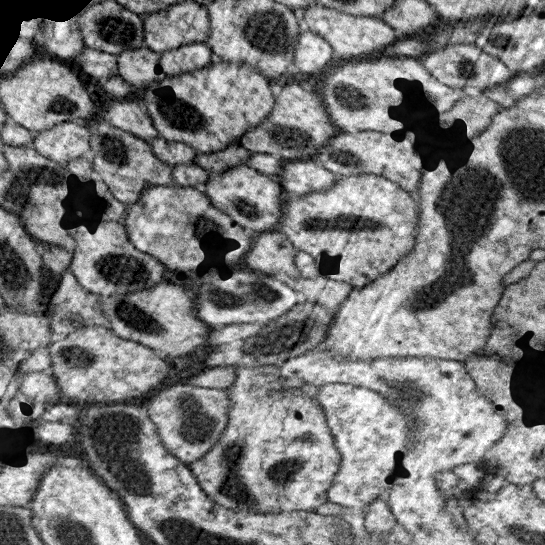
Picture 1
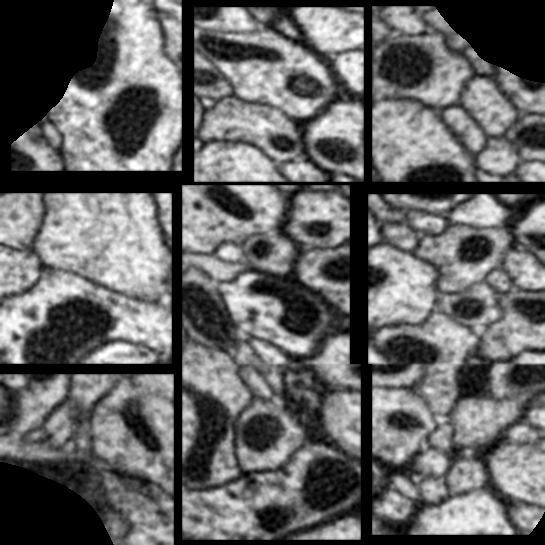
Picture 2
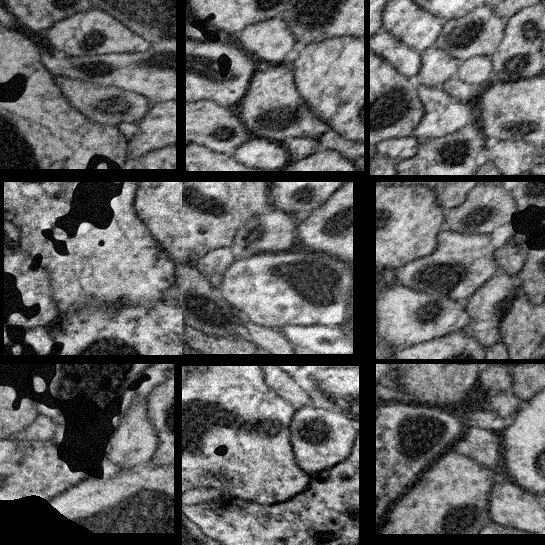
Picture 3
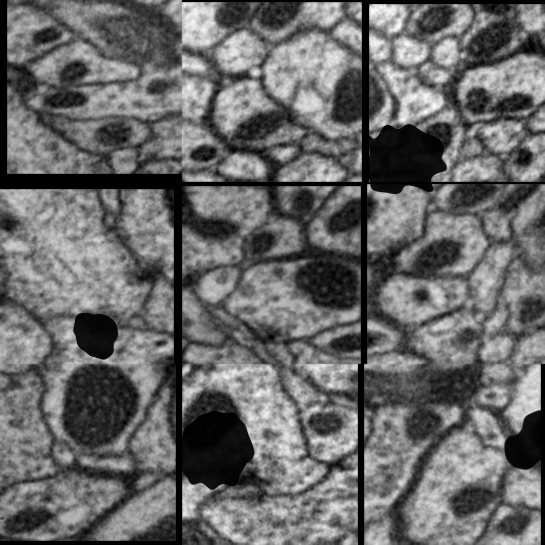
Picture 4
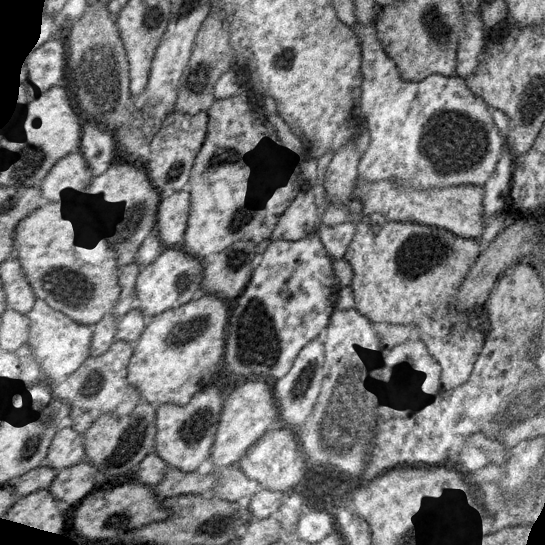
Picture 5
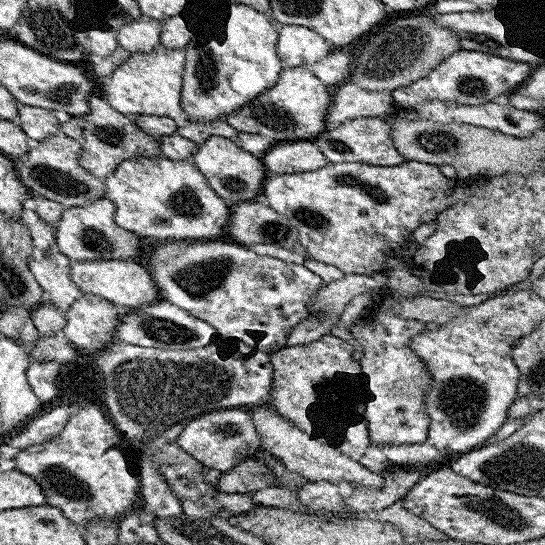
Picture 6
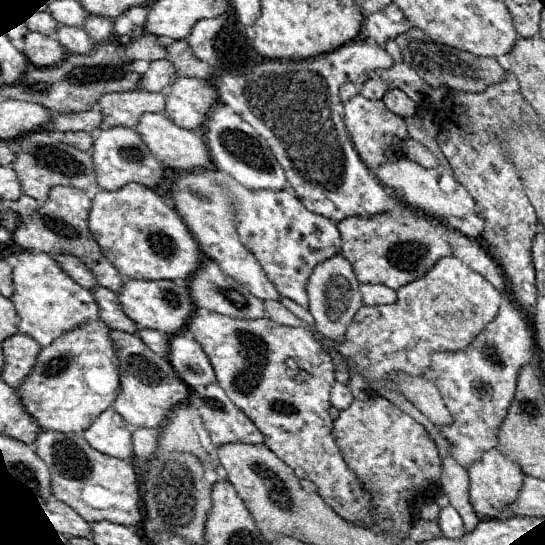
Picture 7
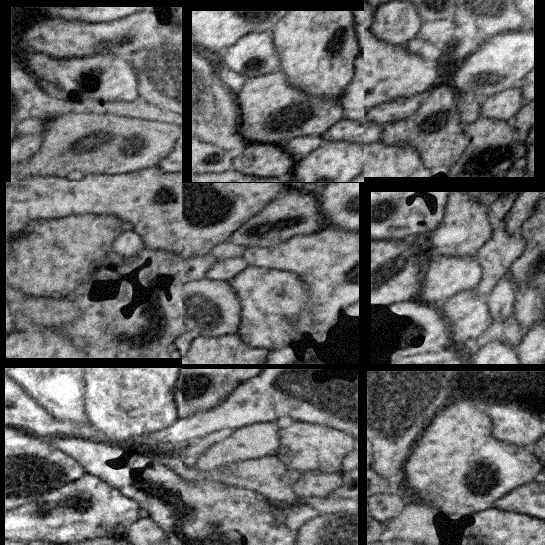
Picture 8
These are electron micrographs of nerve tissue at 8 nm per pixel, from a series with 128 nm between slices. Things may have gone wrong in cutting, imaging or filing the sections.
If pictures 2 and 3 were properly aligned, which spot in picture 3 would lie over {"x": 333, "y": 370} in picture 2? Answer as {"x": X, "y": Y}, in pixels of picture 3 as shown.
{"x": 382, "y": 340}

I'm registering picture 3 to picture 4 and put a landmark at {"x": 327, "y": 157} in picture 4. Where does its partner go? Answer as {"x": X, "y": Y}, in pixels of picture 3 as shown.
{"x": 347, "y": 152}

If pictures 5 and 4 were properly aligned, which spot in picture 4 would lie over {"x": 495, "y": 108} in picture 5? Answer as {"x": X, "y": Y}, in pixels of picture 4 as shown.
{"x": 42, "y": 432}

